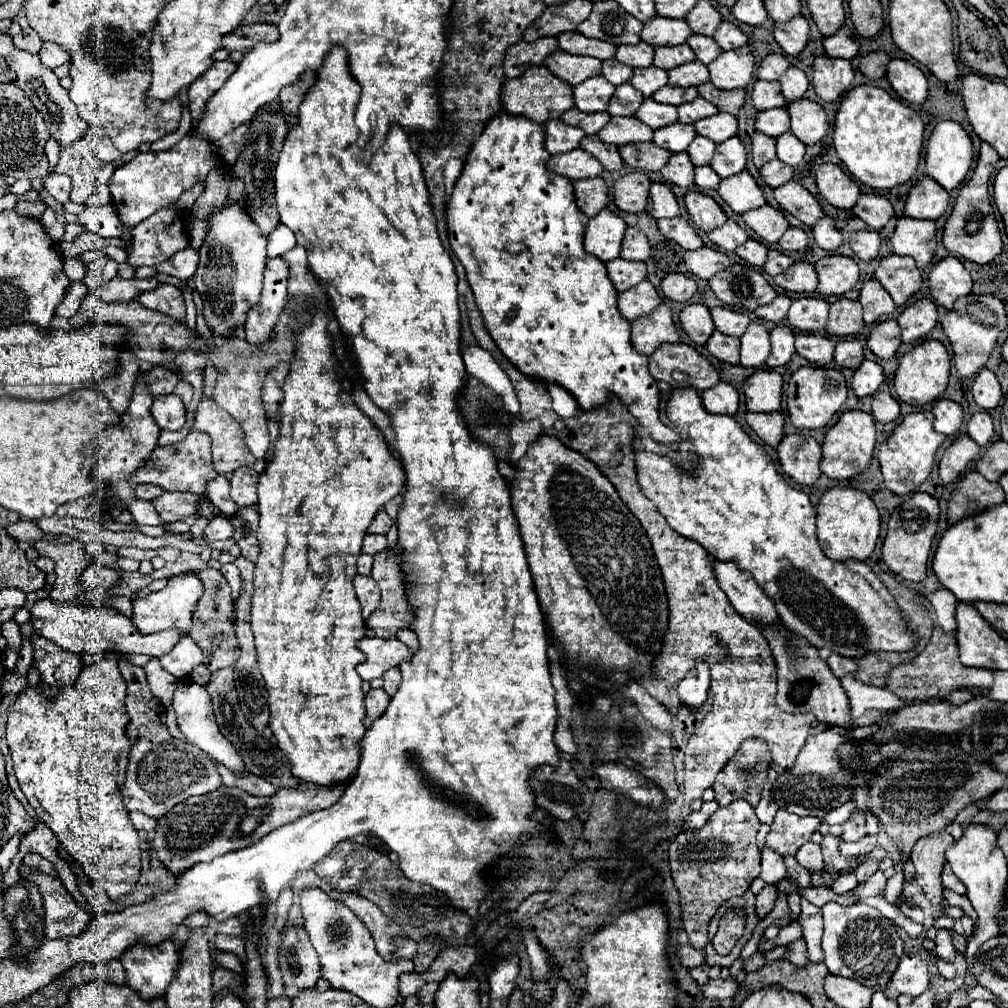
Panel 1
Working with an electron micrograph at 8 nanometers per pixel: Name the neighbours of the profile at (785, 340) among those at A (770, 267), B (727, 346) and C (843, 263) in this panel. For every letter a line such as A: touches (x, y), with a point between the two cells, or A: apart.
A: apart
B: apart
C: apart

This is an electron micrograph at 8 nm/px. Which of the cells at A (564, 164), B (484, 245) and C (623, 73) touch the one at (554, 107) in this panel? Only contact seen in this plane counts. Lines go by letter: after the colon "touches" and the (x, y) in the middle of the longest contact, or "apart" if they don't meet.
A: apart
B: touches (523, 117)
C: apart

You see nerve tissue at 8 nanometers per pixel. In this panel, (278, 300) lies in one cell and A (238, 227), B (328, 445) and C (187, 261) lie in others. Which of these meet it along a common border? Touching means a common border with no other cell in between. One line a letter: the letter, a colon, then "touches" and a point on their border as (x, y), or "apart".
A: touches (260, 295)
B: touches (286, 277)
C: apart

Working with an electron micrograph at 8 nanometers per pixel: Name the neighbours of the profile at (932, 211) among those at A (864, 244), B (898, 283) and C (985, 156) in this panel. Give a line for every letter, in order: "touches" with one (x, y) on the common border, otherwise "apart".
A: apart
B: apart
C: touches (950, 204)

